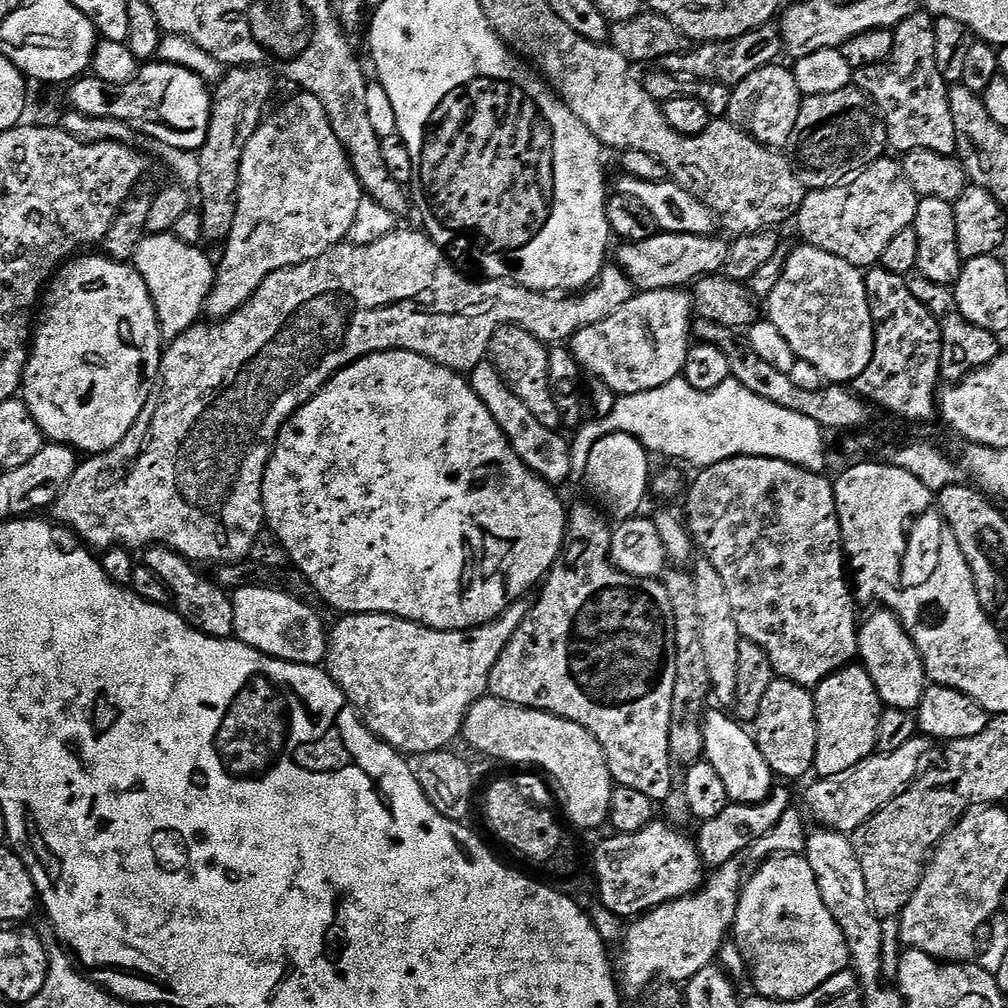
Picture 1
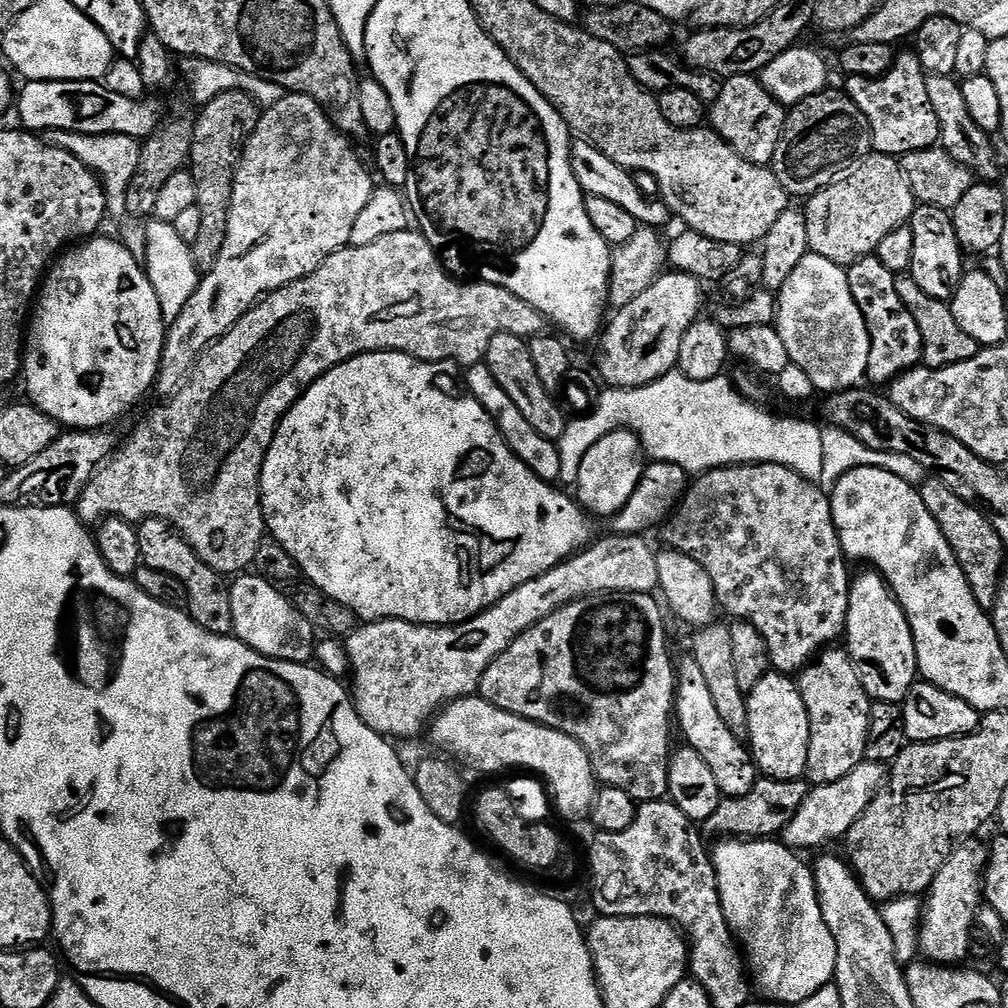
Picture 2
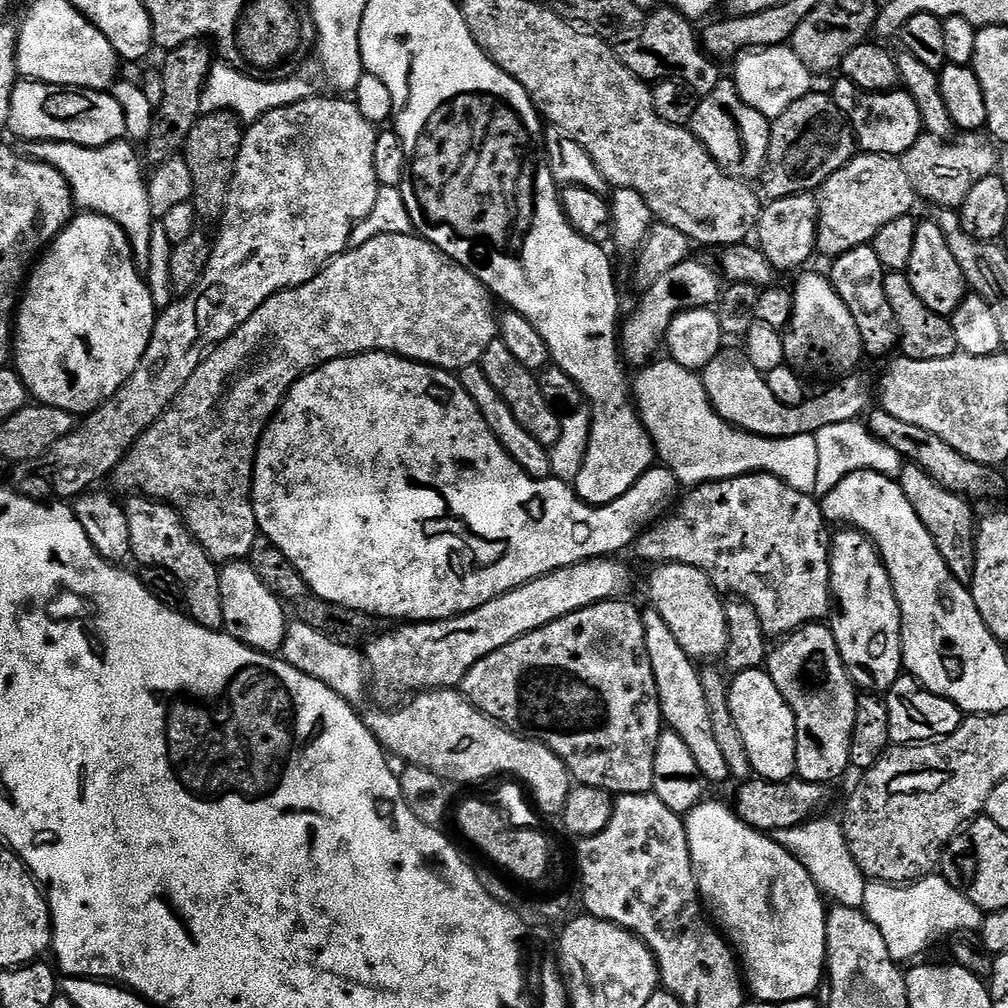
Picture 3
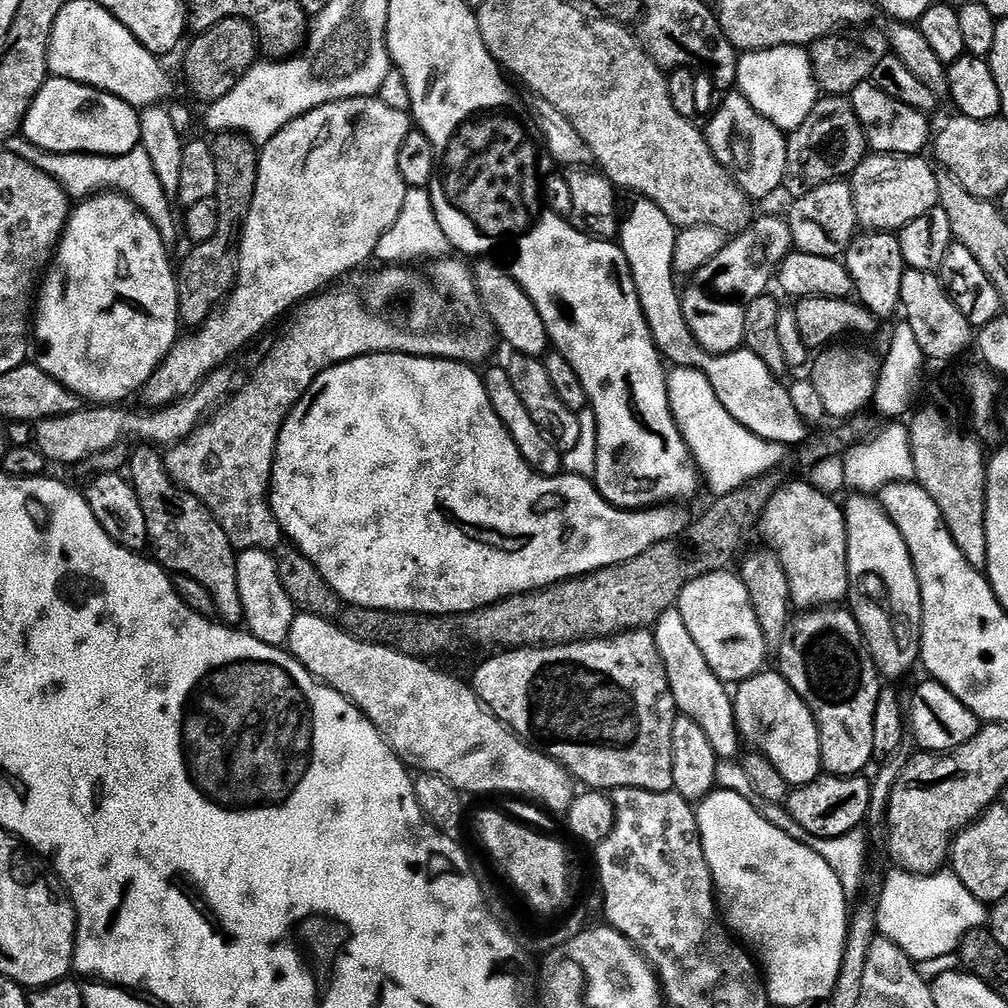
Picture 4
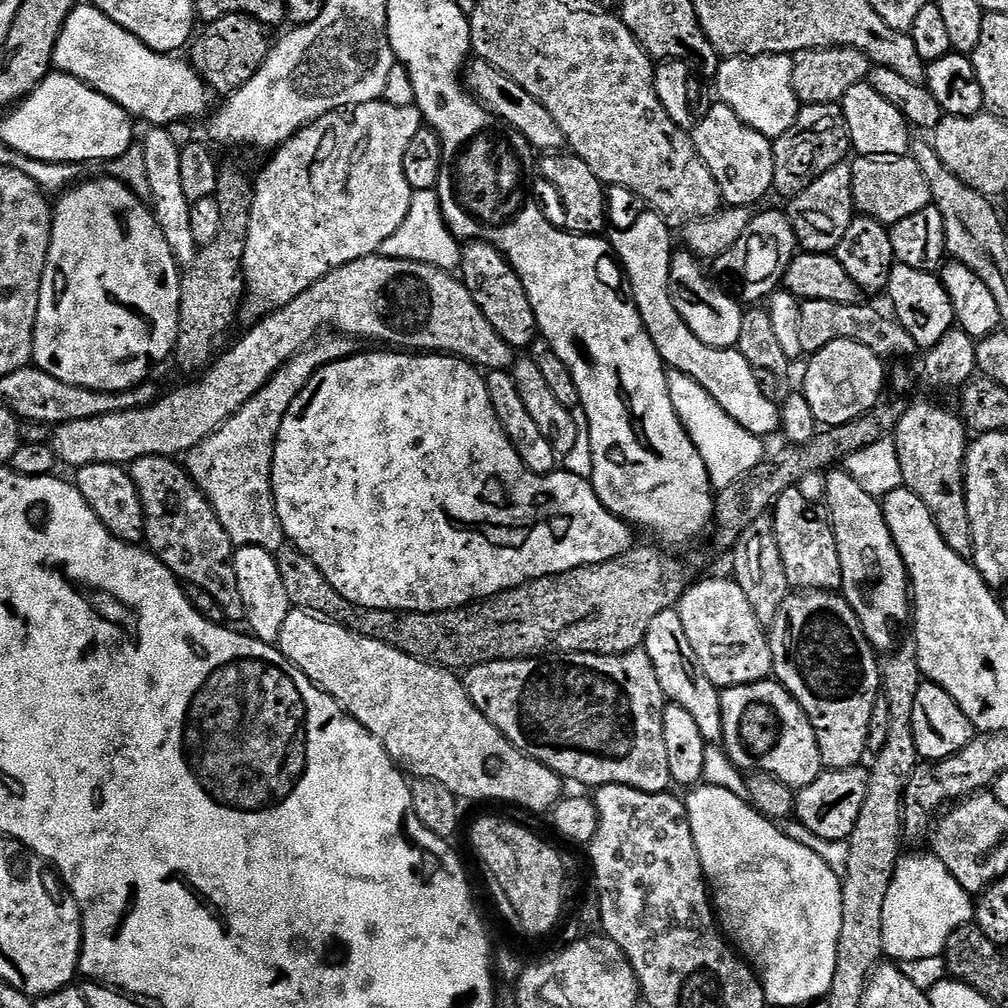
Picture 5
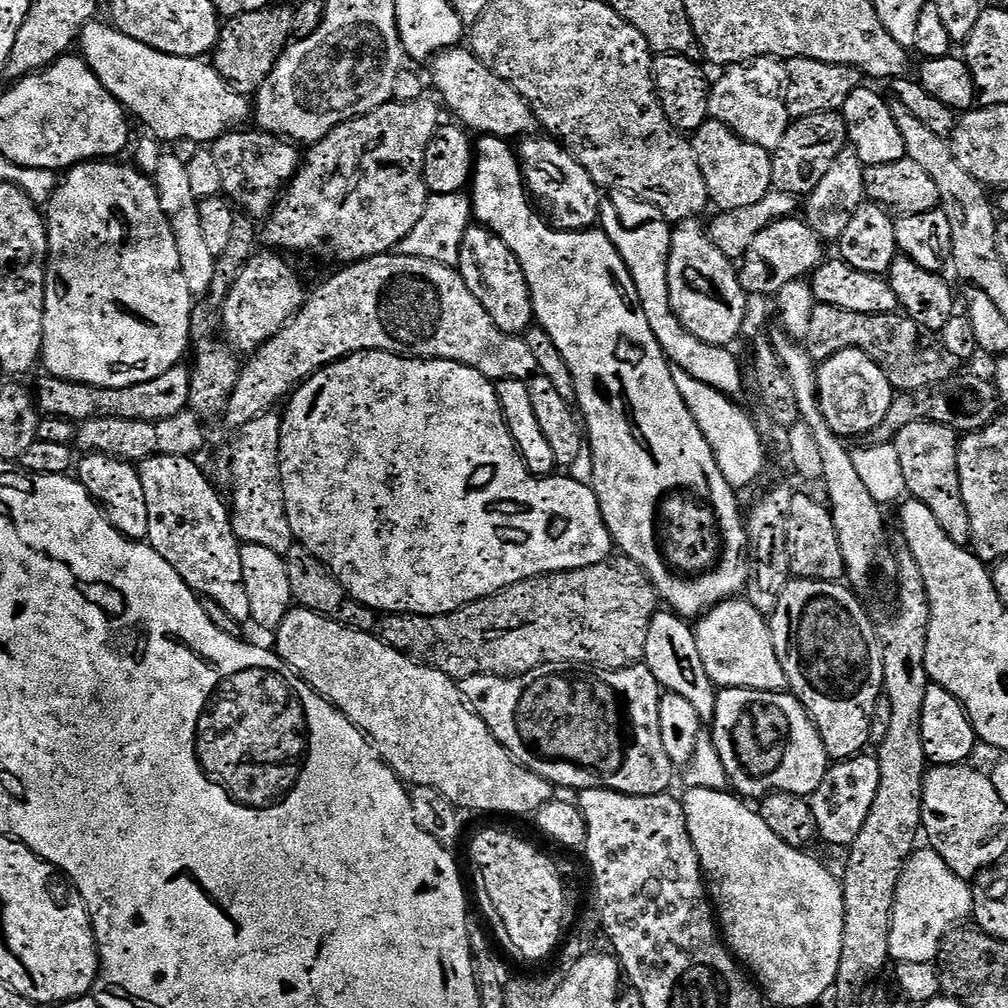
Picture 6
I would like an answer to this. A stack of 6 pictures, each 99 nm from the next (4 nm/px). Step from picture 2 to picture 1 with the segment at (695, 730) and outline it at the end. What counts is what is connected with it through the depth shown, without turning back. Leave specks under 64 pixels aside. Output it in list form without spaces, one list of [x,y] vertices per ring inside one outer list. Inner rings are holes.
[[[705,711],[703,759],[722,780],[731,803],[757,804],[772,795],[774,773],[766,758],[762,758],[762,750],[756,745],[755,735],[749,729],[747,732],[743,723],[737,722],[732,716],[731,718],[724,712]]]

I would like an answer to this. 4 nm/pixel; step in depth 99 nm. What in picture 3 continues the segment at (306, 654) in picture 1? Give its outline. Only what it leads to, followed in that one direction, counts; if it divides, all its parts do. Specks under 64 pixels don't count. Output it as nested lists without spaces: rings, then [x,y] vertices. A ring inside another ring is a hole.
[[[248,562],[225,563],[220,573],[220,585],[224,598],[224,617],[230,625],[231,635],[257,652],[279,653],[288,637],[290,620],[284,617],[285,605],[280,597],[269,590],[266,582],[262,582],[255,567]]]

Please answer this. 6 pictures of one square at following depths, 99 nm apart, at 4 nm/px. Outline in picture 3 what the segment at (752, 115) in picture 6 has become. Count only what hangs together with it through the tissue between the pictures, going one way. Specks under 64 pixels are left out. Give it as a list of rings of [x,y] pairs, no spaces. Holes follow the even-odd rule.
[[[791,46],[745,52],[735,61],[734,67],[736,67],[734,83],[742,99],[769,118],[782,115],[787,108],[794,106],[794,102],[809,95],[814,88],[812,85],[814,73],[807,67],[803,57]]]

